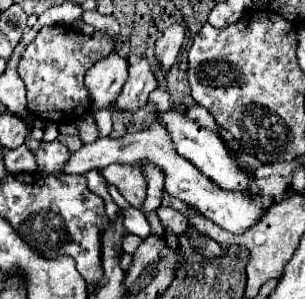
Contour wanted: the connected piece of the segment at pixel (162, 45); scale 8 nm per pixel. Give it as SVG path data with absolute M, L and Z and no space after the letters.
M175 22L171 24L163 34L161 38L157 40L157 46L155 46L155 56L163 68L163 72L169 72L169 68L175 64L177 60L177 54L183 46L183 40L185 40L185 26Z

